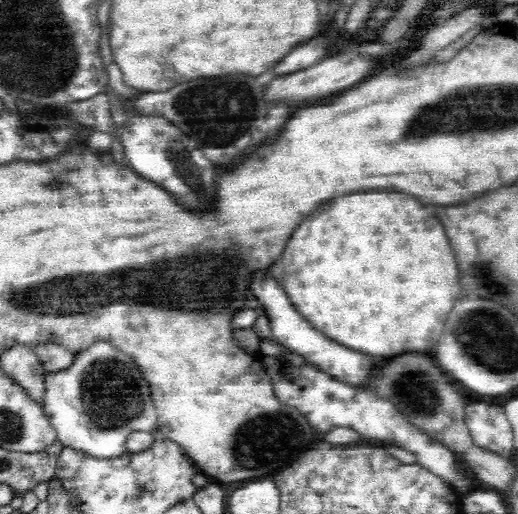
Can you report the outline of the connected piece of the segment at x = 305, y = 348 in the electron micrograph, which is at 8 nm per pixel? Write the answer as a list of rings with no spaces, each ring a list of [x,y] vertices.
[[[256,272],[254,278],[251,279],[250,287],[252,294],[256,296],[260,305],[264,306],[263,314],[269,320],[273,341],[282,344],[290,352],[302,355],[306,358],[307,364],[320,368],[322,372],[332,372],[332,376],[336,376],[336,380],[348,380],[348,384],[352,384],[352,386],[362,386],[364,384],[364,380],[368,378],[368,372],[372,372],[372,368],[376,366],[372,356],[362,356],[360,352],[352,352],[352,350],[348,350],[344,346],[338,346],[336,342],[328,340],[326,336],[322,336],[322,333],[316,330],[294,308],[288,295],[272,275]]]

